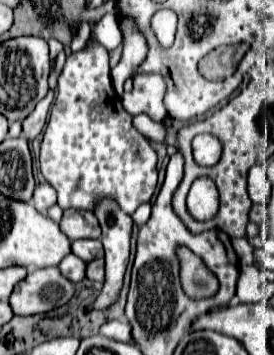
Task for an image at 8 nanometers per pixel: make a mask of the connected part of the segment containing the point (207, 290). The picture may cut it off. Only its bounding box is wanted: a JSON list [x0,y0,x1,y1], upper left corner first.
[178,249,218,299]

